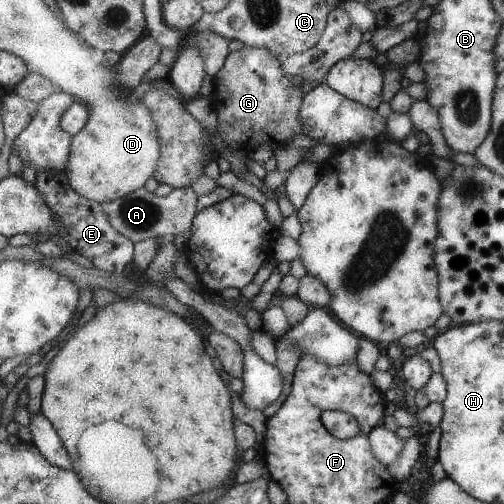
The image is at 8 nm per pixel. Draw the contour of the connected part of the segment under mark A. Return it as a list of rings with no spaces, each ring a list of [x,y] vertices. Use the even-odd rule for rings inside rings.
[[[191,186],[175,188],[164,197],[159,197],[141,187],[123,198],[103,203],[103,210],[117,232],[121,232],[125,239],[137,243],[157,236],[173,238],[191,230],[194,218],[198,214],[197,202],[199,198]]]

